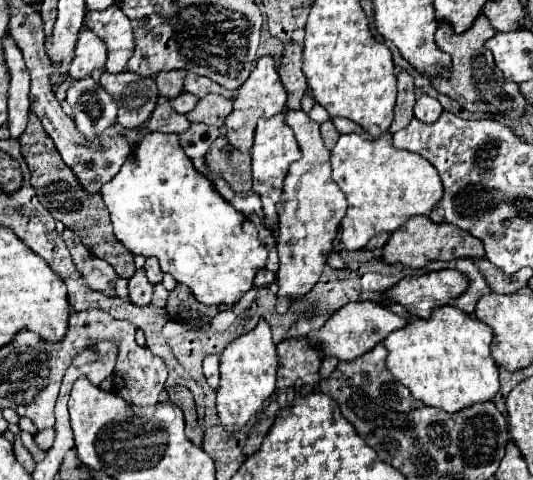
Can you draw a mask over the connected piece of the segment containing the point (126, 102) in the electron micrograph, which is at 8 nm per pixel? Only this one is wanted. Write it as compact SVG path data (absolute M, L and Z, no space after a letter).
M104 72L100 86L116 100L118 124L122 124L124 128L142 126L144 122L148 122L152 110L156 108L158 90L152 78L136 76L132 72Z

